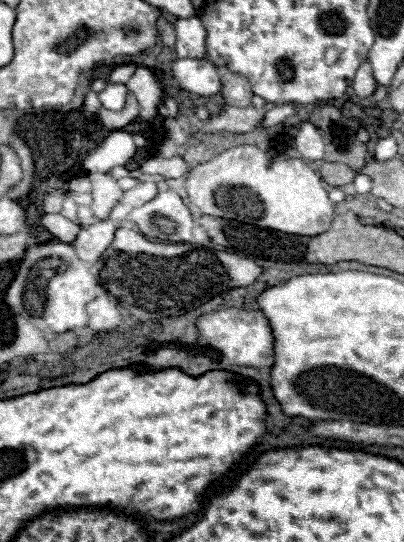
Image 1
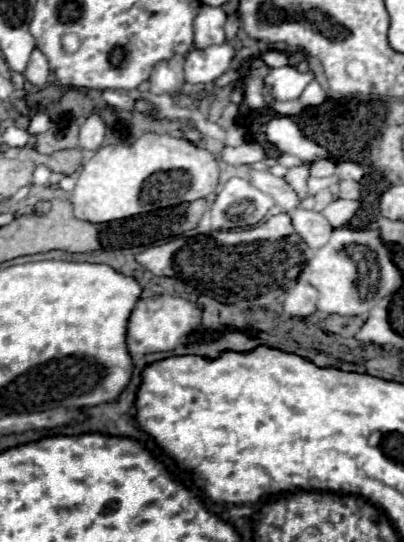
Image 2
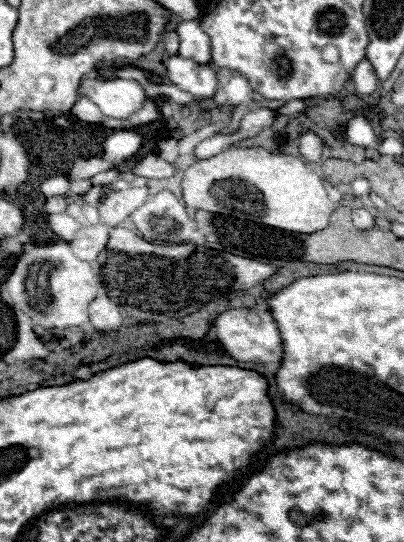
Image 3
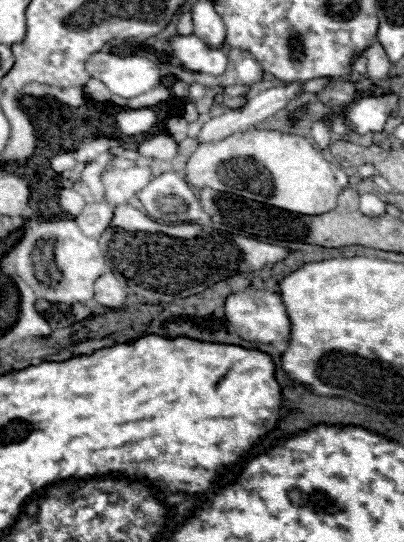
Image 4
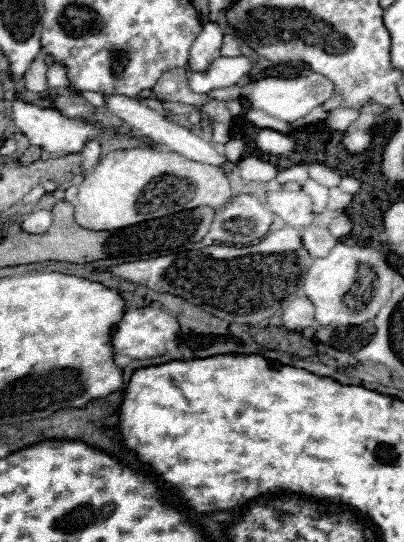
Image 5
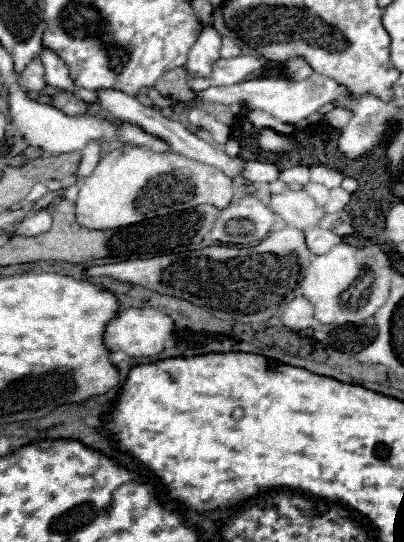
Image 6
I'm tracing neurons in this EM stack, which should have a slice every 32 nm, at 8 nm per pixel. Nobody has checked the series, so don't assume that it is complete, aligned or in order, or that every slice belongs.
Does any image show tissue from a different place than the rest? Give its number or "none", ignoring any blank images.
none

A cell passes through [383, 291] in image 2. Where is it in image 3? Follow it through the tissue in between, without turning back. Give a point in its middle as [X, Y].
[52, 286]

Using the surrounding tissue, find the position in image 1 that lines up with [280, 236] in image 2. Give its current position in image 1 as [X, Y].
[123, 250]

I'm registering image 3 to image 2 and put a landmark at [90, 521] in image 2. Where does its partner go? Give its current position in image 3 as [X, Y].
[317, 532]

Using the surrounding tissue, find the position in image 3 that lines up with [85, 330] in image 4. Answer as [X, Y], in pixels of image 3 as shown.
[81, 353]

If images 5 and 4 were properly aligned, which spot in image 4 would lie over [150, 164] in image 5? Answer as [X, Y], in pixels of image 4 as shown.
[262, 146]

